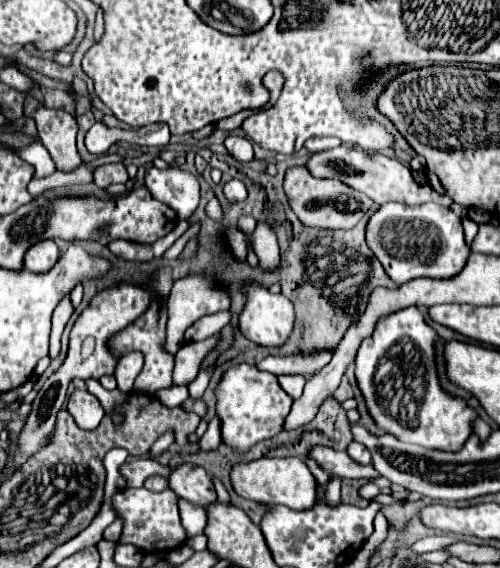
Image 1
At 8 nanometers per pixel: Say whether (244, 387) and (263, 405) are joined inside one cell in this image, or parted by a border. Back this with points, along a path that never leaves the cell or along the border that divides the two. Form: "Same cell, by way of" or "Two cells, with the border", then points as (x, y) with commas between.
Same cell, by way of (256, 393)

